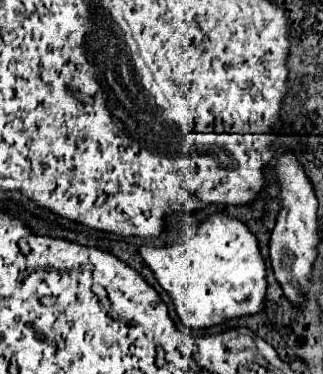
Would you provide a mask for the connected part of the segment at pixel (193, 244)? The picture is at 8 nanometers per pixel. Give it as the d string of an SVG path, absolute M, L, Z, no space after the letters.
M215 212L215 214L205 216L197 226L197 236L191 236L191 238L181 240L171 246L143 244L139 248L139 254L141 254L143 262L153 270L161 288L175 302L176 313L183 325L189 326L191 330L209 328L227 318L255 314L263 308L267 282L265 282L265 260L259 252L257 238L247 228L247 224L243 224L241 220L237 220L225 212Z

